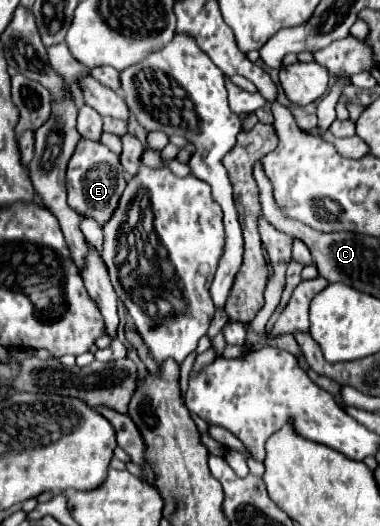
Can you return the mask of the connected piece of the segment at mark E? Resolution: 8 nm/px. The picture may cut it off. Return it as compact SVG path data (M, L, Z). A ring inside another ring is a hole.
M82 138L76 146L74 156L68 162L66 188L68 188L70 208L74 208L80 216L88 216L96 220L98 226L104 226L112 218L114 210L118 208L120 196L126 188L126 178L120 158L114 152L110 152L102 142Z

